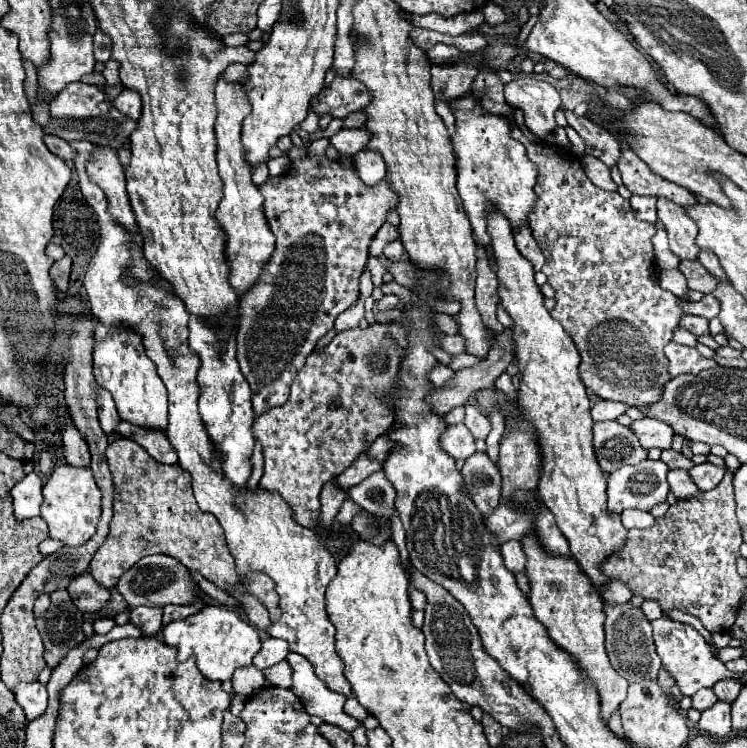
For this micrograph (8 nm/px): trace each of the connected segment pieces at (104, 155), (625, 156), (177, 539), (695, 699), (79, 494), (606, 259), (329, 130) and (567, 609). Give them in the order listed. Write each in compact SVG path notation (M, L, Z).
M98 147L92 161L86 165L86 171L90 179L106 191L108 211L120 221L120 225L132 231L136 227L136 219L126 193L124 167L120 165L116 151L110 147Z
M624 149L620 159L618 159L618 169L622 175L622 183L634 193L634 195L654 195L654 197L666 197L670 201L674 201L680 207L686 207L688 203L696 203L696 197L672 183L662 179L660 175L652 173L650 167L632 151L632 149Z
M130 439L110 441L106 449L106 461L116 493L108 537L90 563L90 571L100 585L112 589L136 561L152 553L170 555L184 567L198 569L220 589L228 585L242 585L236 575L234 557L226 547L220 523L214 515L200 511L192 495L190 477L182 467L156 465L144 447Z
M712 689L708 691L696 691L696 695L692 695L692 707L698 711L704 711L706 707L712 707L716 703L716 695L712 693Z
M68 463L56 465L42 491L42 519L48 523L50 537L70 547L84 545L96 533L96 525L102 513L102 493L94 481L90 467L72 467Z
M512 121L512 137L526 143L526 155L536 165L536 211L530 217L532 235L542 249L546 263L542 273L548 277L548 283L554 287L556 307L550 311L558 319L564 331L572 337L582 361L580 361L580 379L590 387L598 397L608 401L622 401L632 407L652 405L662 395L664 383L672 379L668 375L668 359L664 355L664 345L672 339L674 329L684 315L678 299L668 291L660 289L652 273L656 271L652 237L656 227L648 221L640 221L632 215L628 199L620 193L610 193L596 187L580 167L582 163L568 149L552 143L534 143L528 141Z
M332 119L332 121L329 123L326 129L324 130L318 130L315 135L313 136L313 139L316 140L320 137L327 137L330 138L333 135L335 135L340 129L343 127L343 121L341 119Z
M534 527L522 539L522 549L526 553L524 573L528 575L530 581L528 601L534 611L534 617L546 627L548 637L558 647L568 651L576 659L580 669L586 673L586 677L592 681L592 685L600 695L602 719L604 723L608 723L610 715L618 709L618 705L626 695L628 681L622 679L612 669L608 655L604 651L604 611L602 611L600 593L594 589L588 577L582 575L578 563L572 557L558 557L546 553L536 539Z

